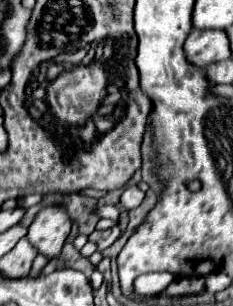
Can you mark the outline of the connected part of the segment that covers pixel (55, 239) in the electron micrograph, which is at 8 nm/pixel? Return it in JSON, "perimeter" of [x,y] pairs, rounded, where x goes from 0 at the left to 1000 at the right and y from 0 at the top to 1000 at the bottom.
{"perimeter":[[[197,676],[180,696],[163,696],[146,729],[129,735],[120,788],[172,833],[223,853],[258,833],[266,801],[300,768],[300,742],[309,742],[309,722],[283,690],[249,676]]]}

